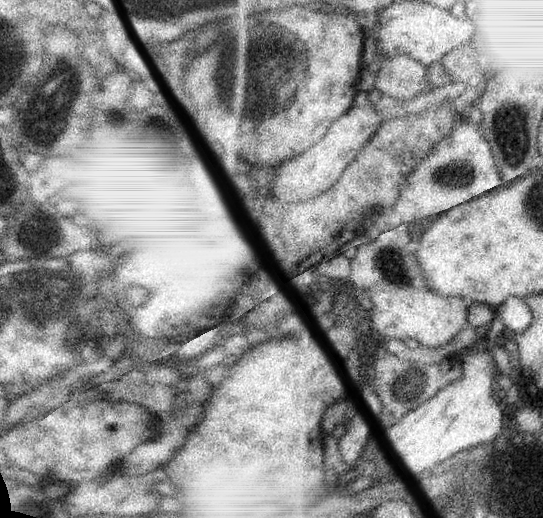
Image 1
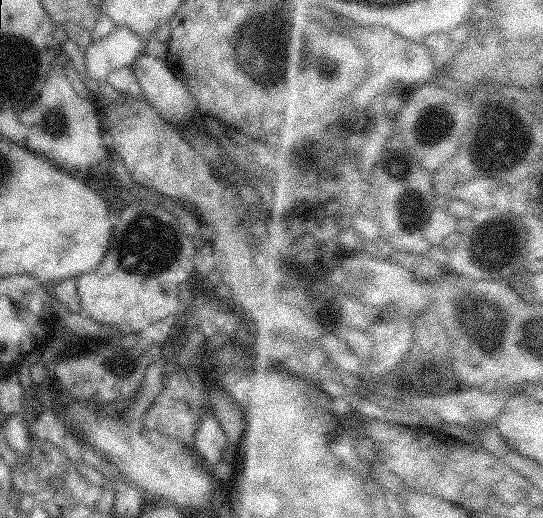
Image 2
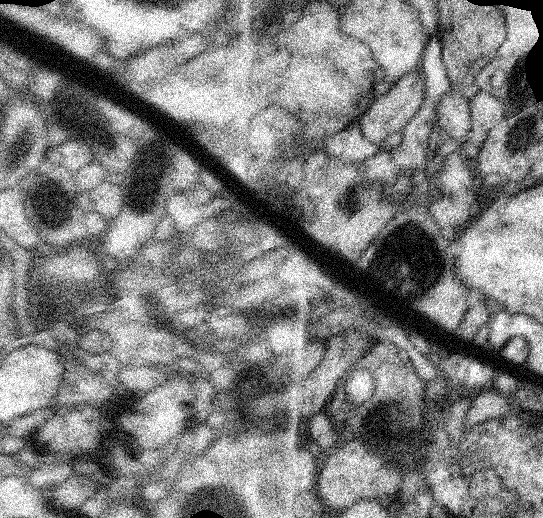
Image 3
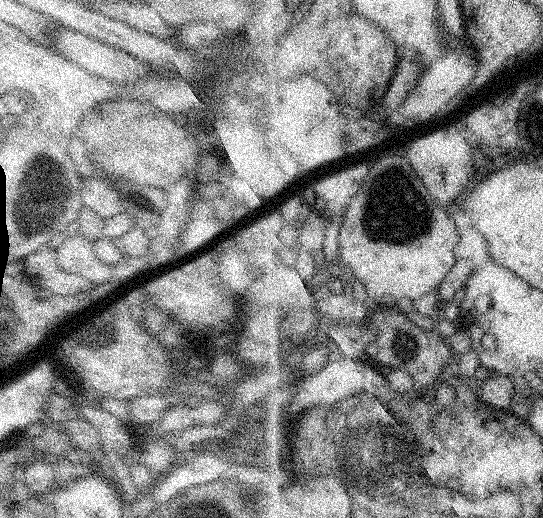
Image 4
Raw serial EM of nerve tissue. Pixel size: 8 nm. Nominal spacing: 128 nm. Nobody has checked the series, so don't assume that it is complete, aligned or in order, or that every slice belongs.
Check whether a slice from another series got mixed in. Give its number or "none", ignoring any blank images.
none

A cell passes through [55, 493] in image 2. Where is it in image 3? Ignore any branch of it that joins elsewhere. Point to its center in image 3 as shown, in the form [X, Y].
[534, 458]

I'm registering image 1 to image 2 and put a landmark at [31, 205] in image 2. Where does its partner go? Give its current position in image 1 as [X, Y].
[521, 226]

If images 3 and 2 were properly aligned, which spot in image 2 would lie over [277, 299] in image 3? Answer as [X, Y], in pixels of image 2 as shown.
[287, 333]

